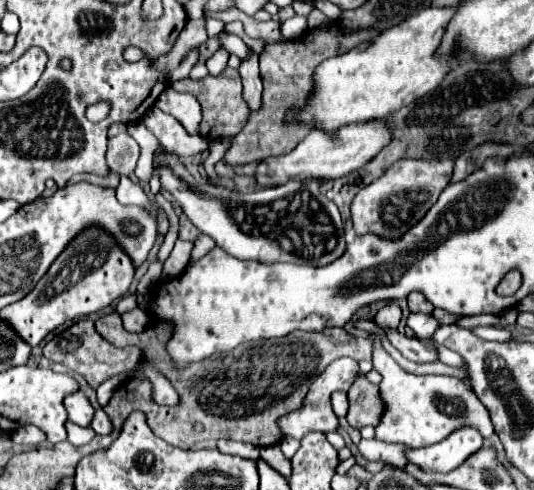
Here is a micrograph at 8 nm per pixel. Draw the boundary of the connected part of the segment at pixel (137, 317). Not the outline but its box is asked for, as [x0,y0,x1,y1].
[121,306,149,334]

